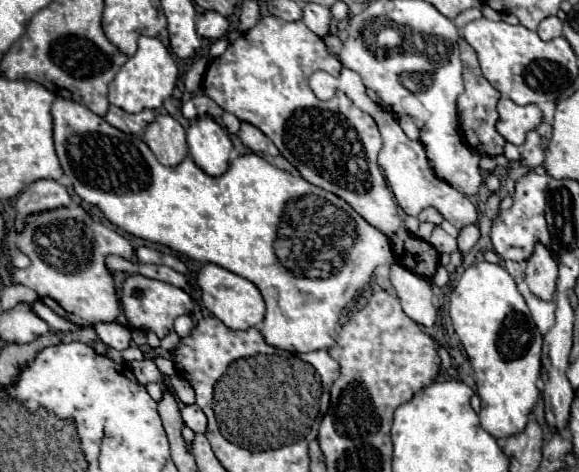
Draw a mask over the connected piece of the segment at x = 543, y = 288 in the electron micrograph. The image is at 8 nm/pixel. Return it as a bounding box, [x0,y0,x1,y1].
[525,243,557,299]

